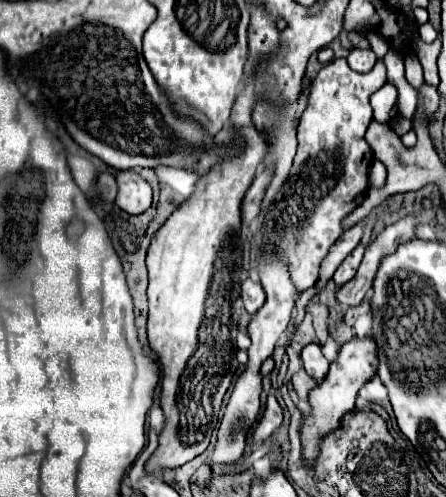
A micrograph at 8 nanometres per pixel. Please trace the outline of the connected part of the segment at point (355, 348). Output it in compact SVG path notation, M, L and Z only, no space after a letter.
M352 338L346 342L336 360L330 364L330 370L322 384L318 384L314 390L308 394L308 404L310 412L304 414L302 426L300 426L300 440L302 440L302 450L304 450L304 464L312 466L314 460L318 458L320 452L320 440L328 436L332 430L336 430L342 422L342 416L346 412L354 410L354 402L358 396L358 390L376 374L378 368L378 356L376 356L376 344L372 338Z

